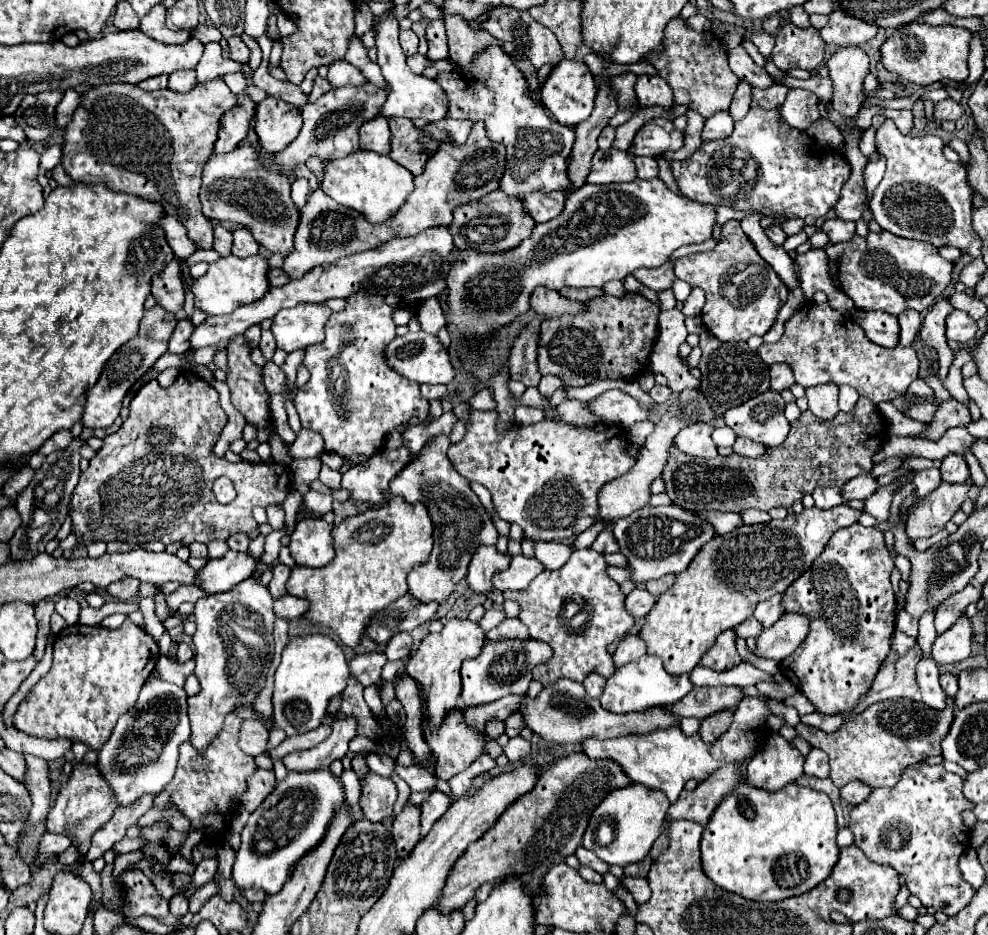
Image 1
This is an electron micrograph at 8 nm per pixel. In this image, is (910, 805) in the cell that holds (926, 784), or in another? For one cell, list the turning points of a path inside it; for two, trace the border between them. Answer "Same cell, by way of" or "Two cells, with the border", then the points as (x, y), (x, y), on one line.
Same cell, by way of (921, 795)

